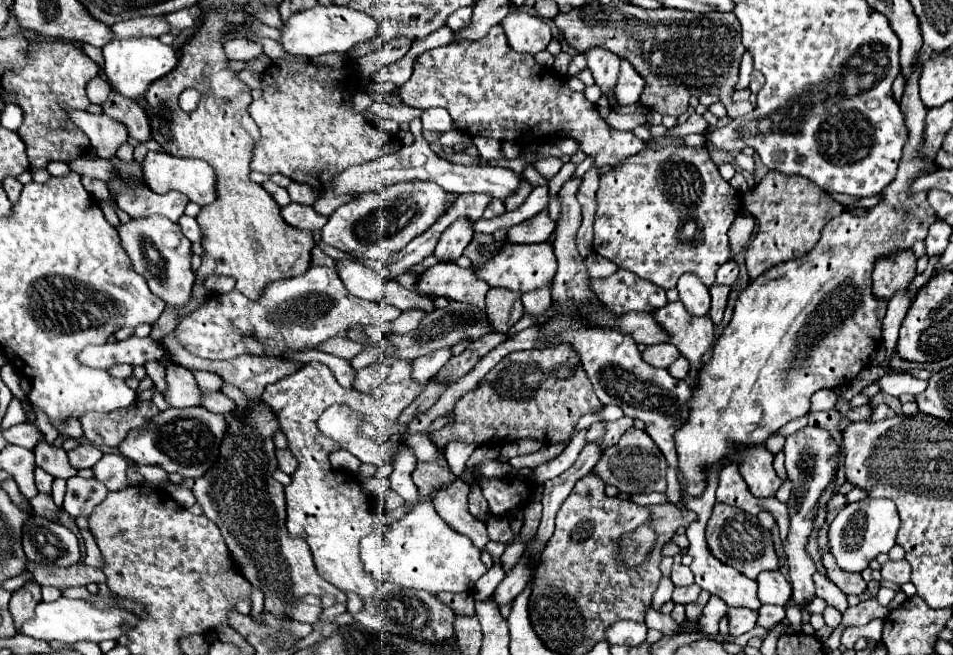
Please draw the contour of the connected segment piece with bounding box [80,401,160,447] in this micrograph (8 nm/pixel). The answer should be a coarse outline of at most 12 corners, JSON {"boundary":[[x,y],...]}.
{"boundary":[[152,401],[82,415],[86,439],[116,447],[160,411]]}

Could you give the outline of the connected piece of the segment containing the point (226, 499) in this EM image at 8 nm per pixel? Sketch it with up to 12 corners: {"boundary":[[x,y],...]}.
{"boundary":[[232,411],[220,457],[184,479],[264,613],[292,621],[324,580],[286,529],[274,411]]}

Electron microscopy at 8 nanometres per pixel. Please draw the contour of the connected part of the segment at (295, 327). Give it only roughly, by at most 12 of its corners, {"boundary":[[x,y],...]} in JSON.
{"boundary":[[336,269],[270,283],[260,301],[212,295],[174,335],[194,355],[248,353],[242,337],[314,349],[396,307],[352,297]]}

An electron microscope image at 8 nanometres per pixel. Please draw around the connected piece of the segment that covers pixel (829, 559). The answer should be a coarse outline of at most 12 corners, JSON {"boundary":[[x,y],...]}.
{"boundary":[[830,549],[824,553],[828,579],[846,595],[866,591],[860,573],[846,573],[834,563]]}

